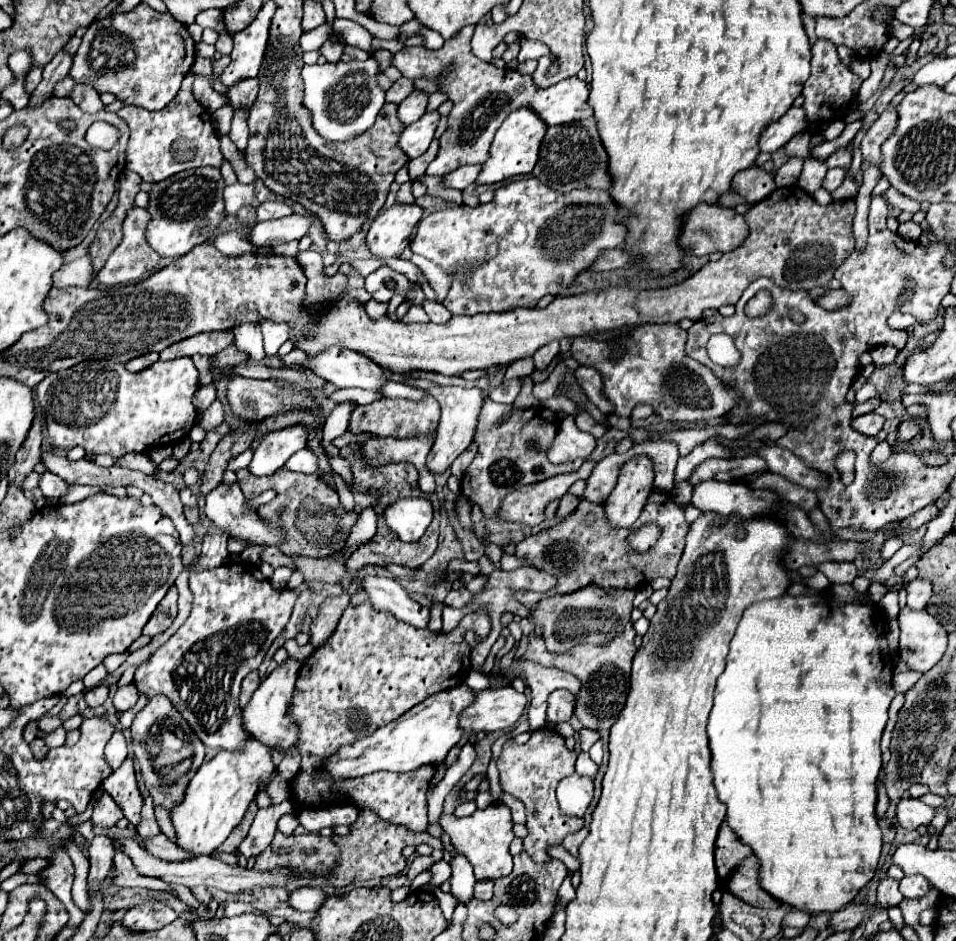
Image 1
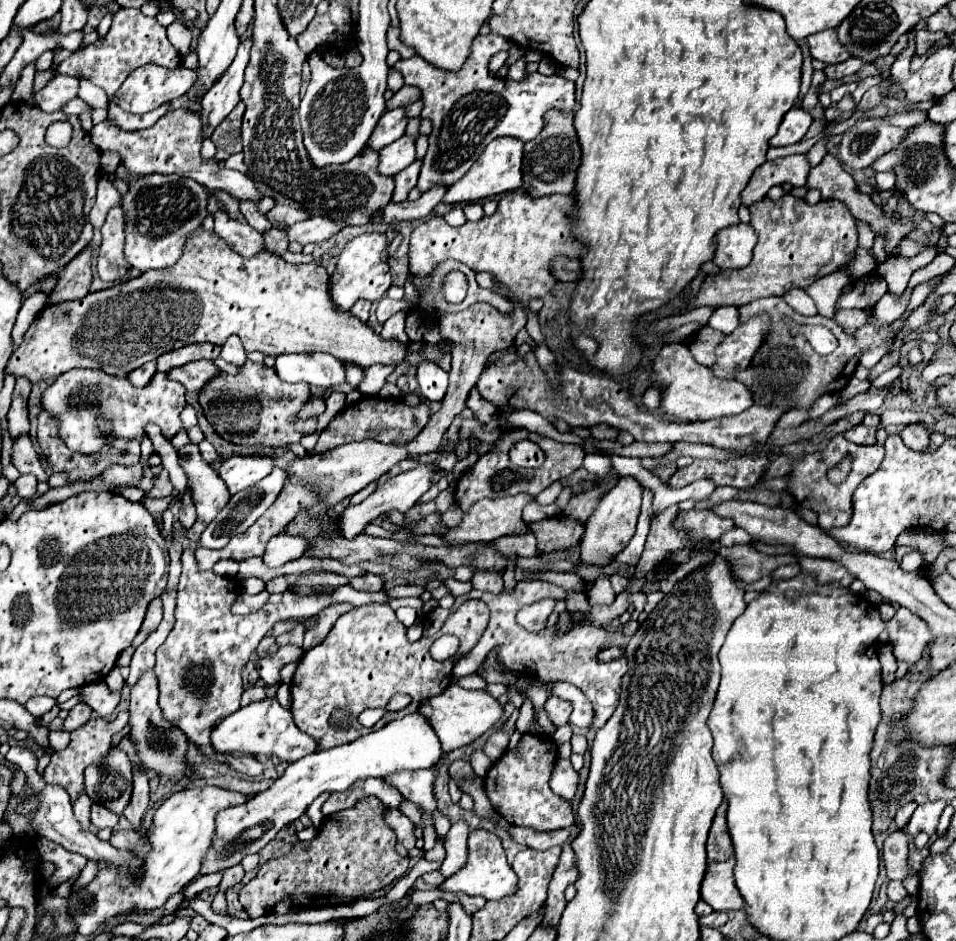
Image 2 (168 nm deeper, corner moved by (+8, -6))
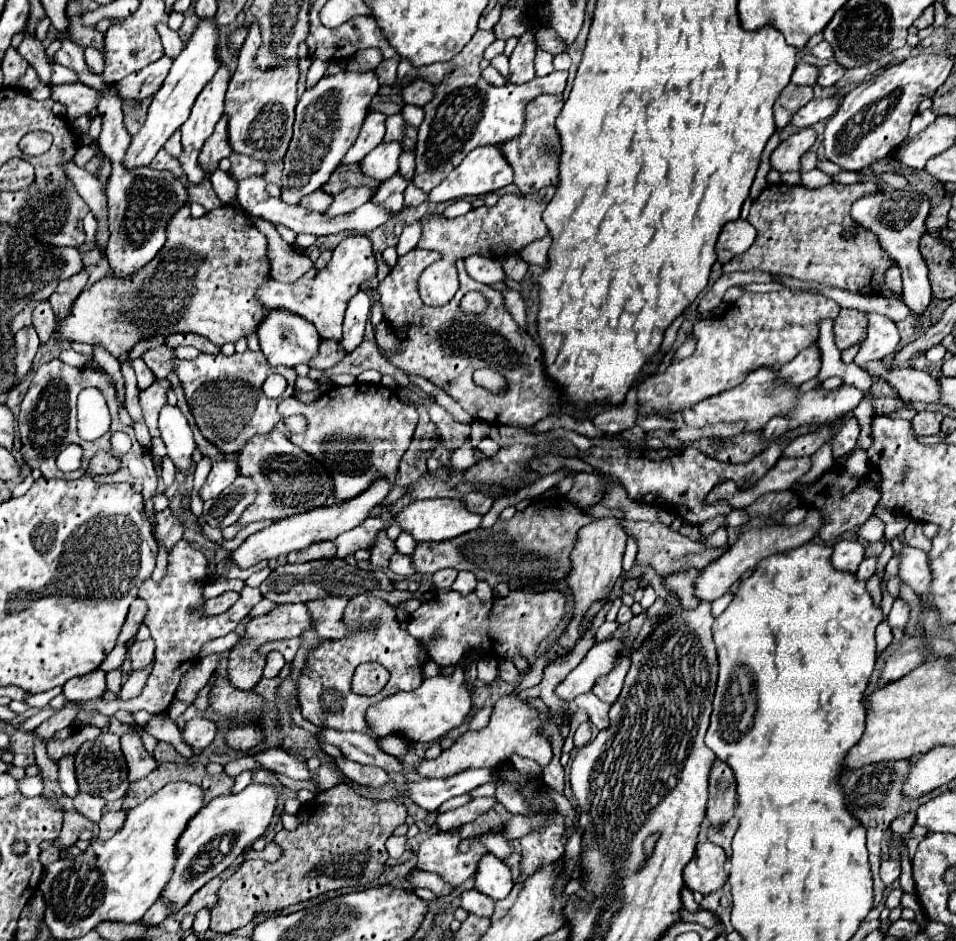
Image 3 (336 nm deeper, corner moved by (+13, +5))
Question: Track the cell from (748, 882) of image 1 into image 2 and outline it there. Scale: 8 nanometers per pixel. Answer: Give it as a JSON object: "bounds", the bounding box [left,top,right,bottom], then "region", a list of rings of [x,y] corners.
{"bounds":[700,860,746,910],"region":[[[736,860],[726,862],[710,862],[706,868],[706,876],[702,880],[700,898],[708,902],[714,910],[742,910],[746,908],[736,882],[734,882],[734,864]]]}

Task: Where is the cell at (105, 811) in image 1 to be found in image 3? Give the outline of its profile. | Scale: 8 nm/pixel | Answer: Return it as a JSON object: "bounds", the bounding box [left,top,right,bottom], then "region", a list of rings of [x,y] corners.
{"bounds":[73,793,105,823],"region":[[[77,793],[73,797],[73,807],[83,815],[87,817],[89,821],[97,823],[103,815],[103,807],[105,807],[105,799],[101,797],[93,797],[93,795],[87,795],[87,793]]]}

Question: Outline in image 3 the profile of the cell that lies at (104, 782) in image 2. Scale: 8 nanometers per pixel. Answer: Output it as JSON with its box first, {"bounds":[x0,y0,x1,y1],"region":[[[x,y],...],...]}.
{"bounds":[75,733,129,801],"region":[[[101,733],[97,739],[85,741],[75,753],[75,775],[77,775],[79,791],[95,797],[103,797],[107,801],[121,799],[129,789],[129,779],[127,779],[125,757],[119,747],[119,737],[113,733]]]}

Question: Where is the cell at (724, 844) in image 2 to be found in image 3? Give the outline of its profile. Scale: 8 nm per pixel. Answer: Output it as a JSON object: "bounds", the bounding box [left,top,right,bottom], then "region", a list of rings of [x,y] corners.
{"bounds":[707,759,737,827],"region":[[[715,759],[709,773],[709,803],[707,803],[707,819],[713,827],[723,825],[735,815],[735,799],[737,799],[737,783],[735,775],[723,761]]]}

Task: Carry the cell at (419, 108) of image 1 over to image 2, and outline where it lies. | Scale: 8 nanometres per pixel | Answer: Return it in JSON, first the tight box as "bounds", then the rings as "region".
{"bounds":[368,108,408,150],"region":[[[394,108],[394,110],[386,110],[378,122],[378,126],[374,128],[368,144],[374,150],[382,150],[384,146],[392,144],[394,140],[398,140],[404,132],[406,132],[406,124],[408,124],[408,116],[404,108]]]}

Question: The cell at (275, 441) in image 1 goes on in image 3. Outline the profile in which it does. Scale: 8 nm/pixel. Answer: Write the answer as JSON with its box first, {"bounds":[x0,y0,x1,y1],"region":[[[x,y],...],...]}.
{"bounds":[197,459,239,501],"region":[[[223,459],[223,461],[215,461],[211,467],[211,473],[207,477],[207,481],[203,483],[203,487],[197,491],[201,501],[213,499],[217,497],[225,487],[229,487],[235,479],[239,477],[239,467],[233,459]]]}

